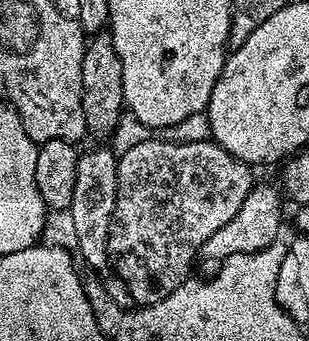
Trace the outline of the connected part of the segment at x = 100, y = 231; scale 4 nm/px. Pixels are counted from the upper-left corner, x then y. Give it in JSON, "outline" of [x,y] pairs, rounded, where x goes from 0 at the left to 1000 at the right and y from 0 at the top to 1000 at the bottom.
{"outline":[[[346,428],[269,446],[249,466],[239,566],[220,607],[243,657],[246,730],[259,733],[291,789],[324,798],[353,774],[350,686],[379,569],[382,466],[382,455]]]}

